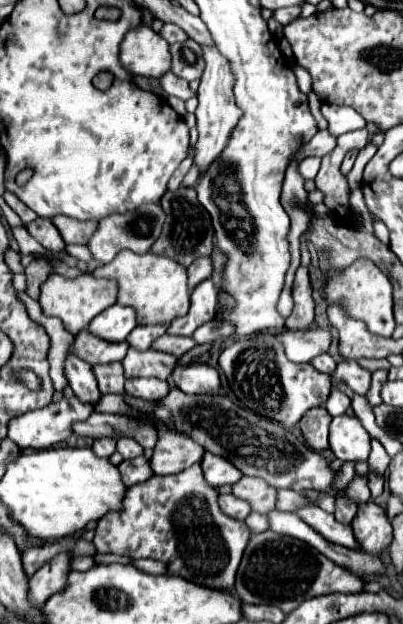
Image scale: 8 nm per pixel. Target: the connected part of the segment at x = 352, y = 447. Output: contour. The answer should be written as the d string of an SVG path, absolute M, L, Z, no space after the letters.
M333 417L329 427L329 447L341 461L367 461L371 451L371 437L357 417Z

